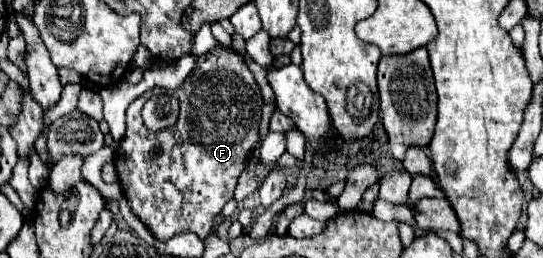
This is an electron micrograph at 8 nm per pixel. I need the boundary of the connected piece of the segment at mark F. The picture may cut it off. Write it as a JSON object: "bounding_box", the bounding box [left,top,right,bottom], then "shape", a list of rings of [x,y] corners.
{"bounding_box":[113,46,259,240],"shape":[[[217,46],[197,58],[195,68],[189,72],[185,84],[173,92],[179,98],[181,116],[171,128],[159,132],[145,130],[141,108],[151,98],[151,94],[153,90],[145,92],[127,110],[127,132],[113,152],[119,184],[123,188],[131,212],[149,228],[149,232],[153,232],[157,240],[169,240],[181,234],[183,230],[195,232],[199,238],[207,238],[213,226],[213,218],[231,198],[229,188],[237,186],[237,178],[243,172],[249,152],[259,142],[259,110],[253,106],[255,98],[259,96],[259,86],[241,56],[237,56],[233,50]]]}

